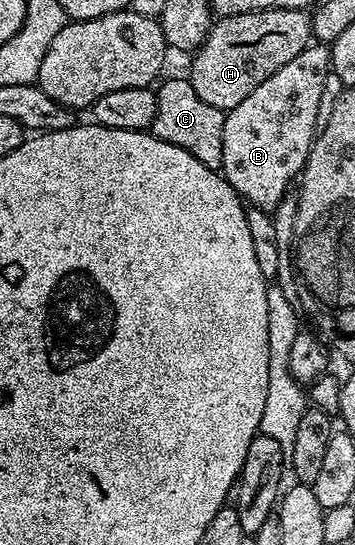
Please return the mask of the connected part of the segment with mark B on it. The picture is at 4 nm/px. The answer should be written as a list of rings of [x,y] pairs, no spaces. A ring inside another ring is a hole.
[[[312,43],[304,51],[300,51],[300,55],[296,55],[296,59],[292,59],[292,63],[280,67],[280,71],[276,71],[276,75],[270,76],[269,79],[264,79],[264,83],[260,83],[260,87],[256,87],[256,91],[252,91],[252,95],[248,95],[248,99],[244,99],[244,103],[236,103],[236,107],[226,113],[226,118],[224,119],[224,159],[222,160],[220,172],[225,177],[226,182],[238,192],[238,196],[242,198],[247,206],[273,211],[291,192],[290,184],[293,181],[295,184],[299,180],[302,168],[306,165],[306,160],[310,154],[310,149],[314,146],[316,111],[320,107],[320,95],[324,92],[324,79],[328,79],[331,71],[329,48],[322,43]]]

